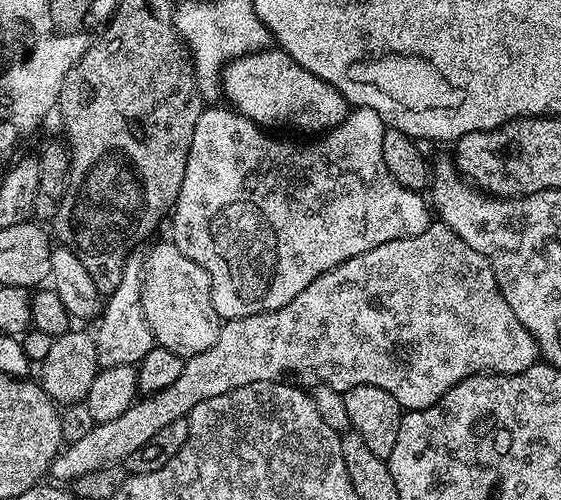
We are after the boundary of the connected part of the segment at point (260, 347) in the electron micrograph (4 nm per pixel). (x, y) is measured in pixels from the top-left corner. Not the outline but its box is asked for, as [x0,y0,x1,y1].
[51,220,539,480]

